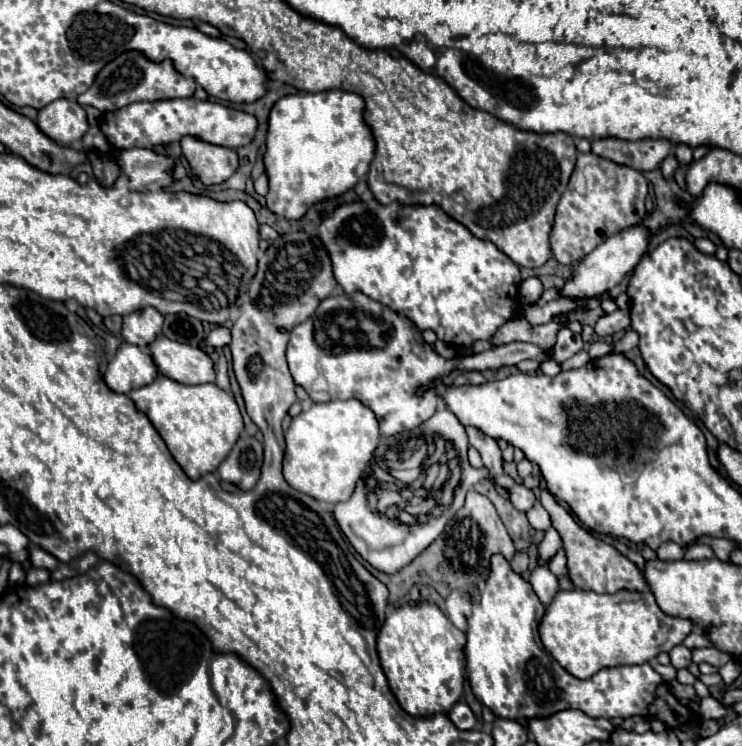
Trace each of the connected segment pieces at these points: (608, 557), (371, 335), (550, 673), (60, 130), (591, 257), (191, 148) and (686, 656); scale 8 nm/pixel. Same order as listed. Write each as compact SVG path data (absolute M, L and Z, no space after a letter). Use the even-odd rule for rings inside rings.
M541 480L541 504L543 508L549 512L551 524L553 528L561 534L563 540L563 548L567 552L567 562L569 562L569 578L573 580L573 584L581 590L593 590L593 592L601 592L601 594L615 594L619 590L649 590L647 582L643 580L641 570L629 562L623 554L619 554L613 546L605 544L603 540L595 538L591 532L587 532L553 496L551 492L545 488L545 482Z
M335 292L321 302L313 316L291 328L287 344L287 364L293 382L305 388L313 402L323 402L325 398L355 398L371 408L379 422L379 434L385 438L405 430L415 430L417 426L427 422L437 412L439 396L435 388L425 392L419 392L419 388L439 384L455 370L499 370L503 366L517 366L519 362L529 358L541 362L553 358L557 362L563 362L575 352L583 350L583 346L585 342L581 334L563 328L557 336L553 356L545 356L535 344L509 342L479 354L467 354L447 360L439 356L429 344L419 342L419 332L409 318L367 298L361 292L355 292L351 296Z
M493 554L491 570L485 582L485 588L479 592L477 600L471 600L471 614L467 616L467 642L465 642L465 660L467 660L467 672L469 672L469 684L475 694L475 698L487 706L495 716L511 718L511 720L527 720L527 718L545 718L559 710L567 708L579 708L587 716L593 718L629 718L629 716L649 716L649 718L661 718L667 728L679 728L693 722L695 716L689 712L687 706L683 706L671 692L669 684L649 666L613 666L603 668L595 676L587 680L579 680L571 676L567 670L563 670L557 660L543 648L539 638L539 622L545 614L545 604L537 598L531 584L517 574L509 560L501 554Z
M55 100L39 110L37 126L59 146L77 144L87 132L85 108L79 106L75 100Z
M643 226L629 228L629 232L619 232L617 236L611 236L609 240L605 240L605 244L599 244L591 254L587 254L577 262L577 266L573 268L573 276L565 280L565 284L559 288L561 298L571 298L571 300L595 298L611 290L625 278L627 272L631 272L639 264L639 260L647 250L647 242L649 242L649 232Z
M189 136L181 138L181 148L191 174L199 178L205 186L225 182L239 168L239 158L235 150L213 146Z
M683 644L675 646L675 648L669 652L669 656L671 656L671 664L673 664L675 668L687 668L687 666L693 662L691 650L685 648Z

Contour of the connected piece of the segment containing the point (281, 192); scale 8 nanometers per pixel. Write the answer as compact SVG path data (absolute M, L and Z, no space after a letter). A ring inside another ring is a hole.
M343 90L325 92L299 92L279 98L269 114L269 128L265 138L265 174L269 178L269 192L265 196L267 208L287 220L299 220L307 210L323 200L333 200L351 190L367 172L375 154L375 140L367 124L363 122L365 102L361 96Z

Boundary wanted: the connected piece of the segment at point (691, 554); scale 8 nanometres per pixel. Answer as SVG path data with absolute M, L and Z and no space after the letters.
M693 544L685 550L685 560L709 560L713 558L713 550L707 544Z

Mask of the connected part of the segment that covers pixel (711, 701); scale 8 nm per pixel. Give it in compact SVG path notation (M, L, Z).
M712 696L702 698L700 703L700 709L698 713L698 718L701 721L705 721L708 719L718 719L722 717L723 707L721 705L721 702L713 698Z

